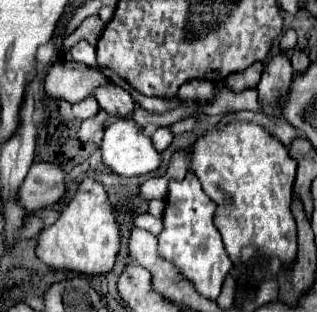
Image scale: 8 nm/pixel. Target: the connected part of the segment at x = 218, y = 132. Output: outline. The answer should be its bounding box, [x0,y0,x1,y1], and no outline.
[190,121,296,267]

